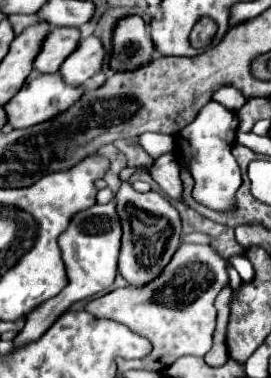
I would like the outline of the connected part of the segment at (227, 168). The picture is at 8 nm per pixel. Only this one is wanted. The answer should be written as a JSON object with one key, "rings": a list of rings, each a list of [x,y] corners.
{"rings":[[[209,101],[199,111],[199,115],[175,135],[175,153],[181,155],[183,165],[191,171],[195,179],[193,195],[199,201],[207,199],[207,205],[211,209],[219,209],[219,211],[231,209],[235,191],[241,185],[241,171],[237,167],[235,157],[231,155],[231,149],[235,145],[233,141],[235,141],[237,125],[239,119],[233,111],[229,111],[217,101]]]}

